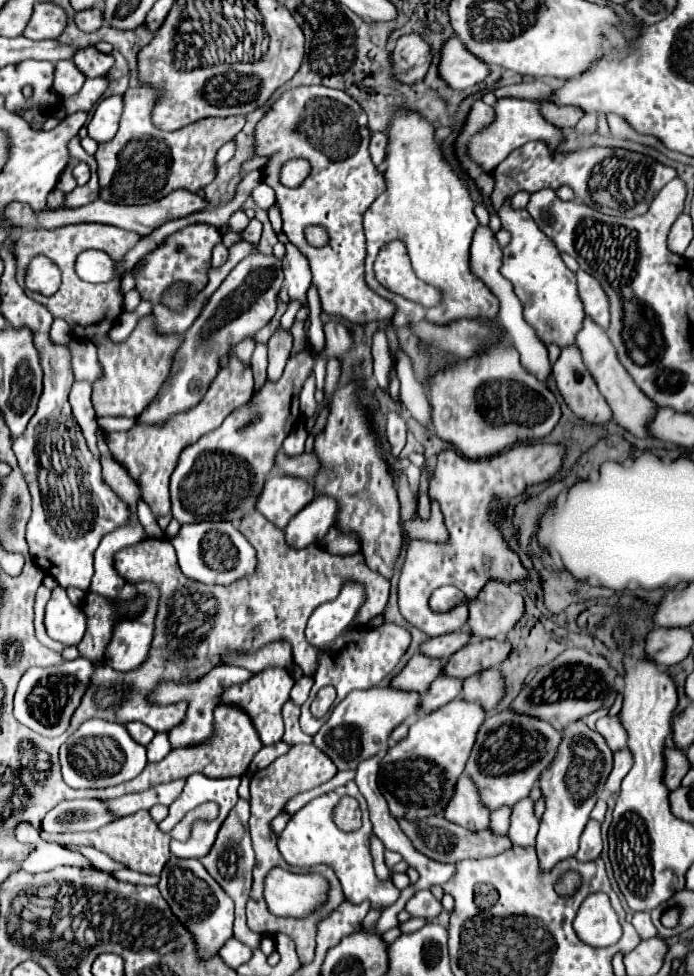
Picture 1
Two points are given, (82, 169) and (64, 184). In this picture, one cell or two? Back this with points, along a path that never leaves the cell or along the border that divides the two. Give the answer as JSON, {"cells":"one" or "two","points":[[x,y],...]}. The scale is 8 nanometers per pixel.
{"cells":"two","points":[[78,161],[78,163],[75,165],[75,167],[73,167],[72,170],[73,177],[75,178],[75,181],[77,182],[78,186]]}

